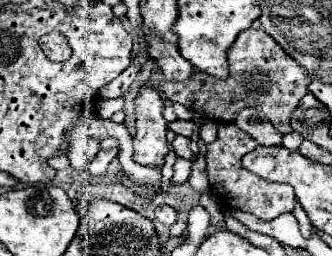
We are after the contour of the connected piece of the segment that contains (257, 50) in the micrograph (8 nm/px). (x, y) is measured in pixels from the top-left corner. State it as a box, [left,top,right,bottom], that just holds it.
[157,29,309,135]

